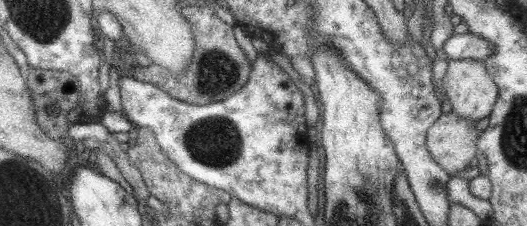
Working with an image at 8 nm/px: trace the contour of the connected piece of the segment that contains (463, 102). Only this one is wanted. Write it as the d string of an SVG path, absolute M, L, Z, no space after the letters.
M450 59L447 64L441 85L451 110L474 122L488 116L496 102L498 89L482 61Z

